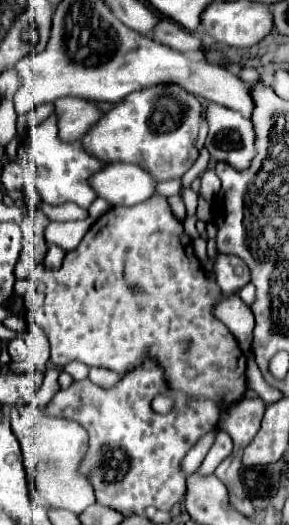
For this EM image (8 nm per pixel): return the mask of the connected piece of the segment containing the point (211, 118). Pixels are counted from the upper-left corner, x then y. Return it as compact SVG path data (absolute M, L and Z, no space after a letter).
M209 103L205 107L209 125L205 149L215 161L225 161L235 169L247 169L255 157L253 123L233 109Z

